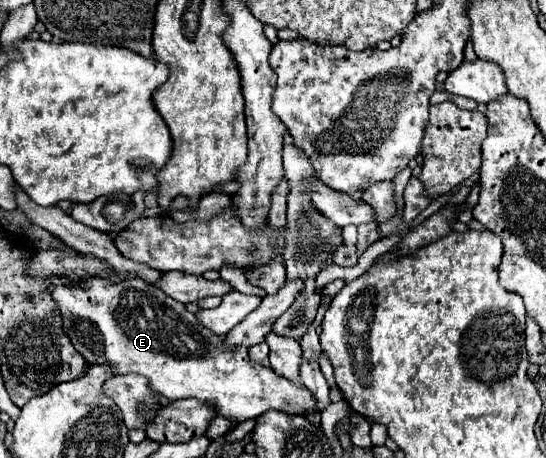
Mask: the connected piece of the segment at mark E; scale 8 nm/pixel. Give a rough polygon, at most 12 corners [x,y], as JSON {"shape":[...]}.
{"shape":[[16,202],[120,284],[50,288],[88,364],[140,374],[236,424],[322,412],[302,382],[226,348],[110,234]]}

